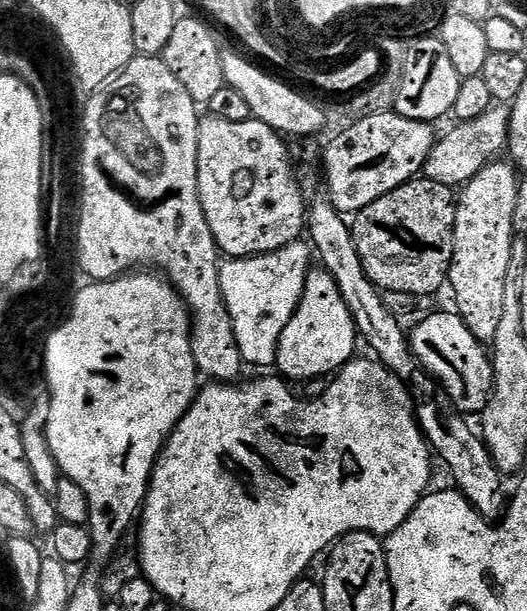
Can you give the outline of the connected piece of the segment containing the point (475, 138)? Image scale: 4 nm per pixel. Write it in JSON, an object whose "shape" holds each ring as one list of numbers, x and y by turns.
{"shape":[[495,103,485,115,477,115,477,119,460,122,444,138,438,138,431,149,430,157,424,165,424,176,426,180,441,183,442,186,449,186,457,189,472,180,481,172,486,165,500,156,499,152,507,149,507,139,511,136,511,110,506,104]]}

